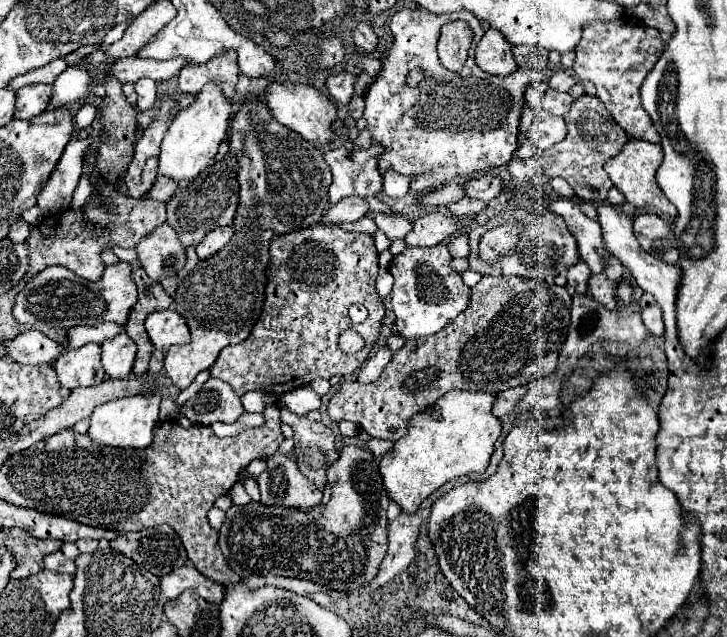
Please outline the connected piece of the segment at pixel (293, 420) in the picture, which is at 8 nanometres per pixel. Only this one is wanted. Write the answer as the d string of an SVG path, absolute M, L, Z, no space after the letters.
M284 404L280 408L282 422L290 424L294 430L296 464L306 478L314 480L322 490L326 482L326 464L332 464L338 456L334 448L334 432L328 426L306 426L306 420L292 414Z

